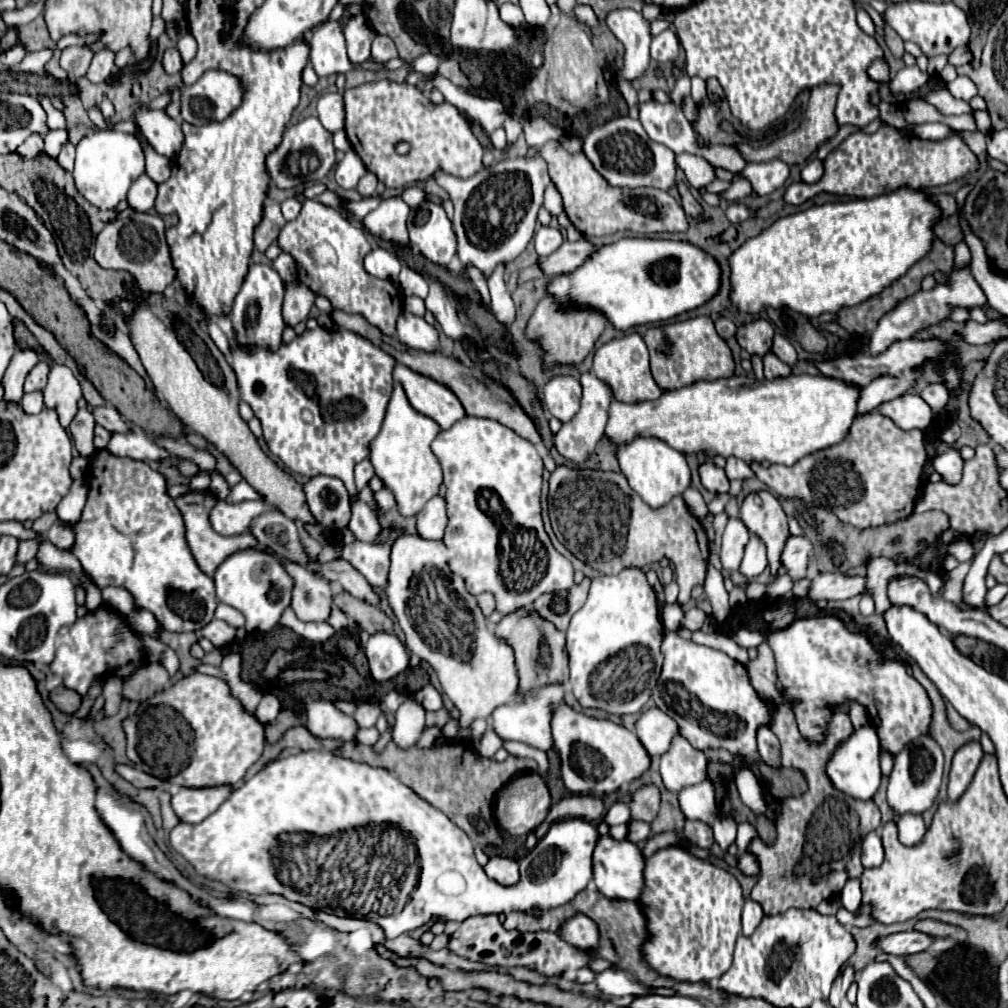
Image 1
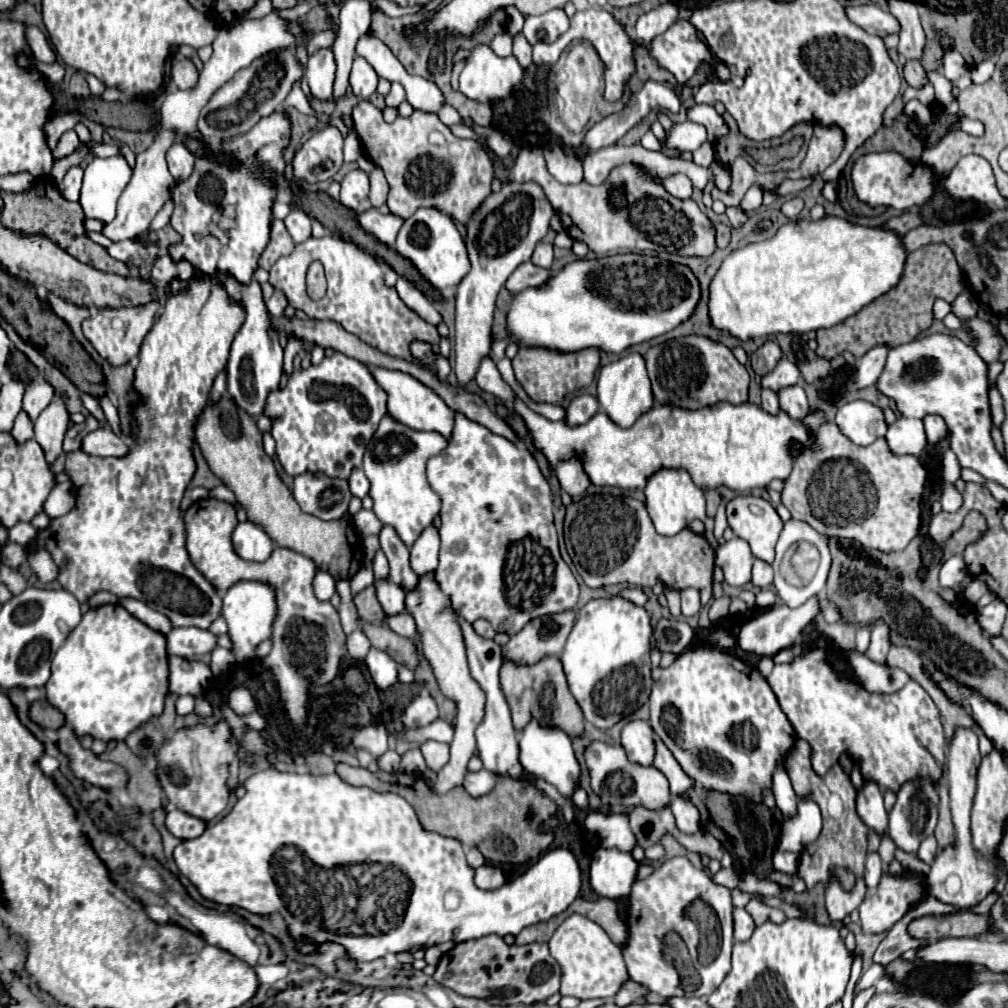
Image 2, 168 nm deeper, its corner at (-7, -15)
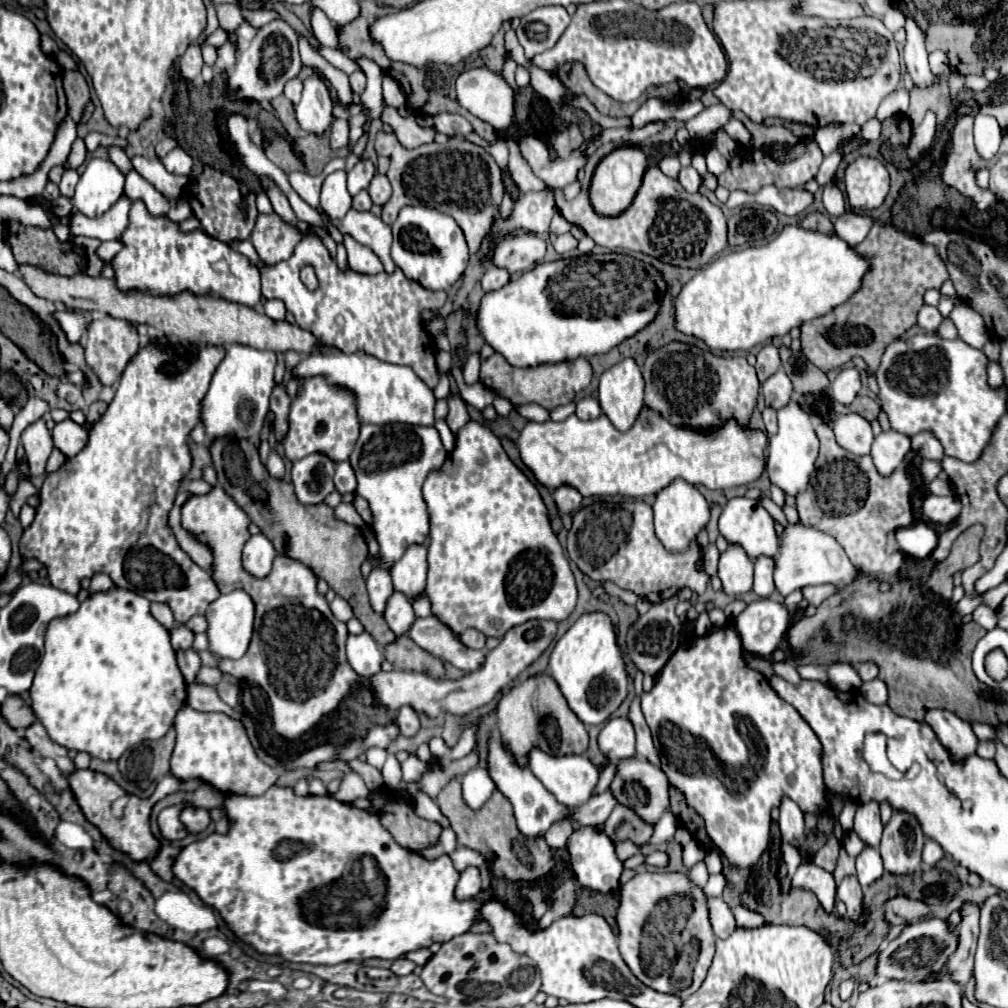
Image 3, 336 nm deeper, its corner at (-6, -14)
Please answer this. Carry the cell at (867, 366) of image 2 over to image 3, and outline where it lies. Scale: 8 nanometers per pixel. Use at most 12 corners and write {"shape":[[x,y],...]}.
{"shape":[[842,369],[832,383],[832,397],[850,405],[860,391],[856,369]]}

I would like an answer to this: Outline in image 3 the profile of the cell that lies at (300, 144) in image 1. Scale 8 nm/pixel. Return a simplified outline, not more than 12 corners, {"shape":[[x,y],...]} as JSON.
{"shape":[[336,117],[332,121],[332,149],[348,145],[348,123]]}

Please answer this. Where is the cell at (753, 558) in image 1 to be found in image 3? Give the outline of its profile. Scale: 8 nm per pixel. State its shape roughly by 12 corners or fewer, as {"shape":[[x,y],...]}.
{"shape":[[774,559],[754,561],[754,587],[760,597],[776,591]]}

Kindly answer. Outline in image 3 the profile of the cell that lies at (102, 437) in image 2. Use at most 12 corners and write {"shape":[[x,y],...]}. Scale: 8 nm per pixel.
{"shape":[[64,419],[50,431],[54,447],[66,457],[88,441],[88,431]]}

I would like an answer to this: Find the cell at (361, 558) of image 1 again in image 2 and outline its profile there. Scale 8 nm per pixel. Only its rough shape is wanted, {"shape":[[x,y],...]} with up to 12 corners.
{"shape":[[383,578],[375,582],[377,600],[389,614],[405,612],[405,592]]}

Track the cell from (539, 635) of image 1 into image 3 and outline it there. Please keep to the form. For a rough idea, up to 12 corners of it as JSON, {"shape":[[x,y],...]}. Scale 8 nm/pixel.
{"shape":[[530,677],[496,707],[518,767],[538,747],[588,749],[586,727],[552,677]]}

